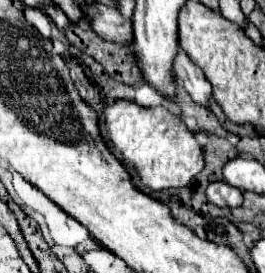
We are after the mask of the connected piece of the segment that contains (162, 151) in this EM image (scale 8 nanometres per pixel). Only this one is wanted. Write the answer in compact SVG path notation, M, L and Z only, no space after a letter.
M114 101L104 109L102 129L106 131L106 141L122 153L122 161L132 165L140 181L152 189L162 191L170 187L184 187L204 167L202 147L198 145L194 133L174 117L164 107L140 107L132 101Z

